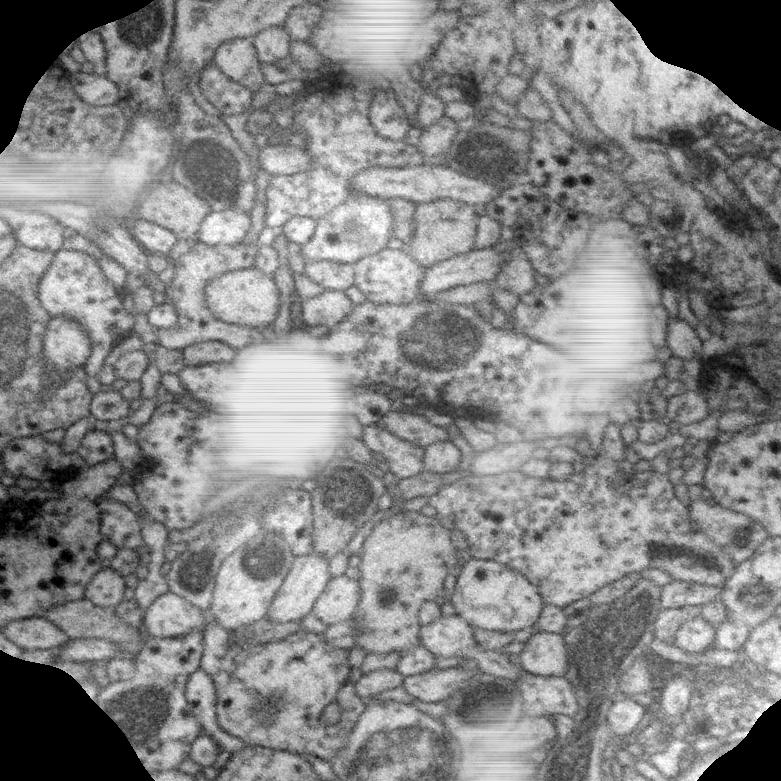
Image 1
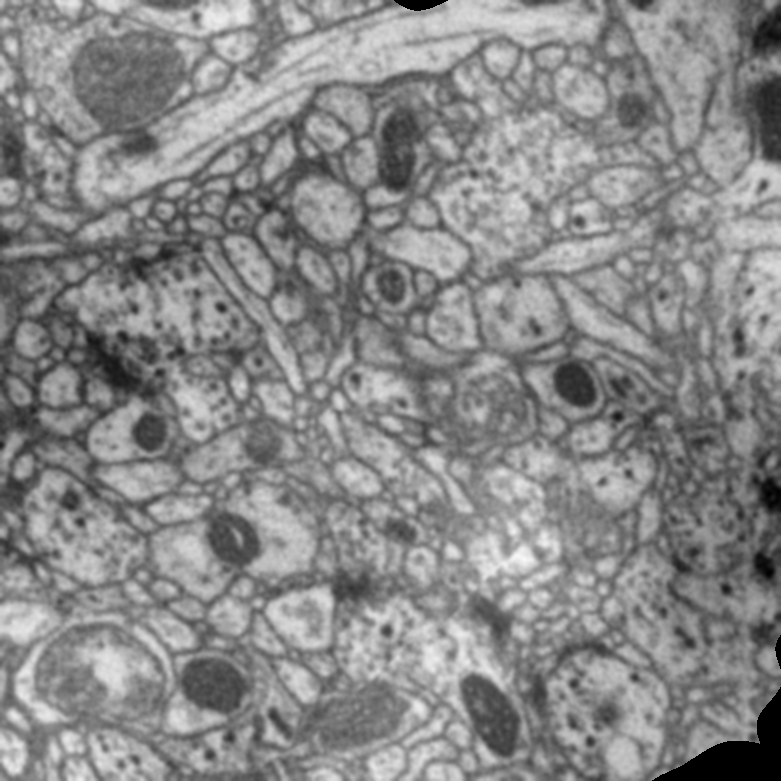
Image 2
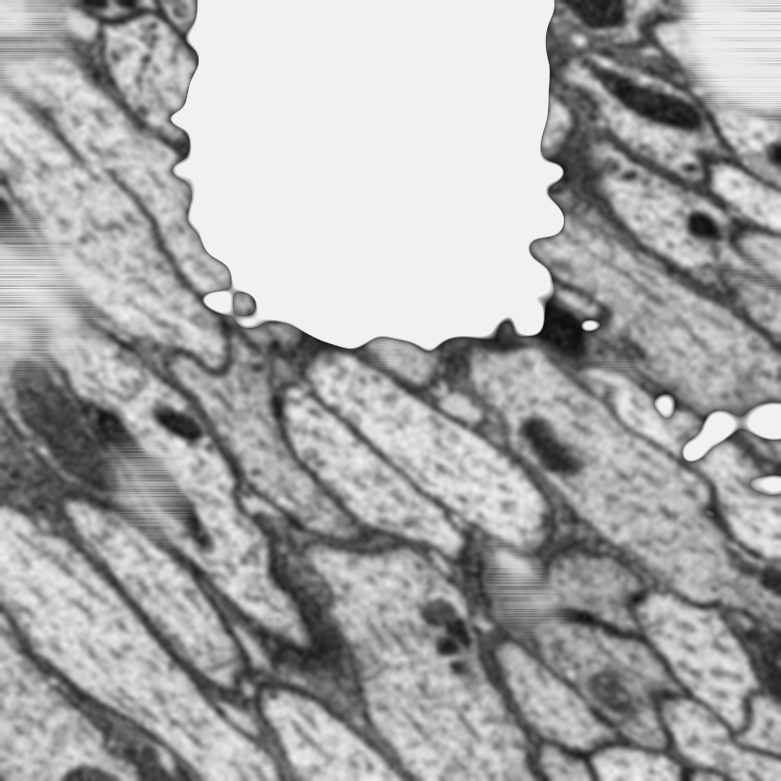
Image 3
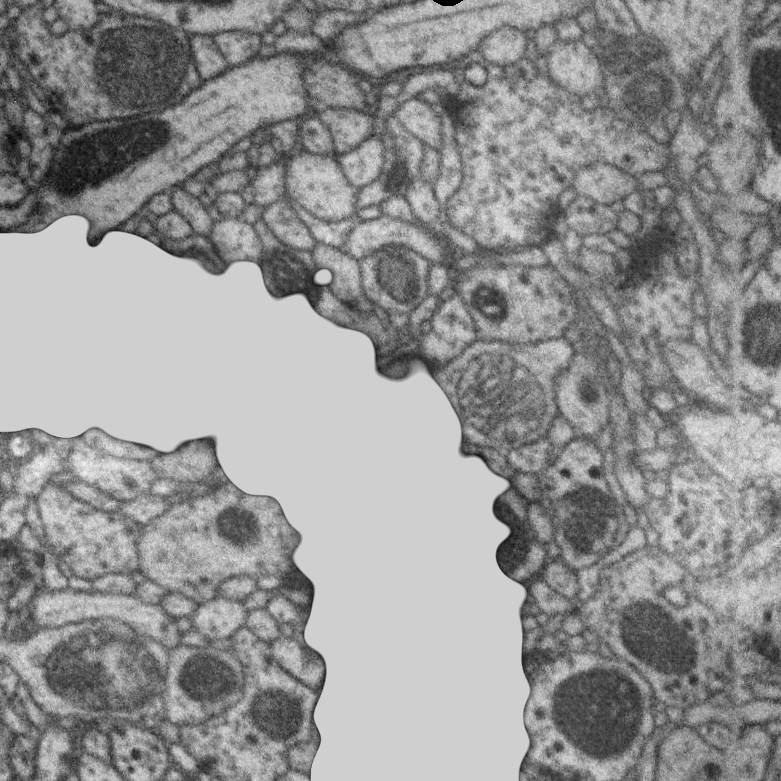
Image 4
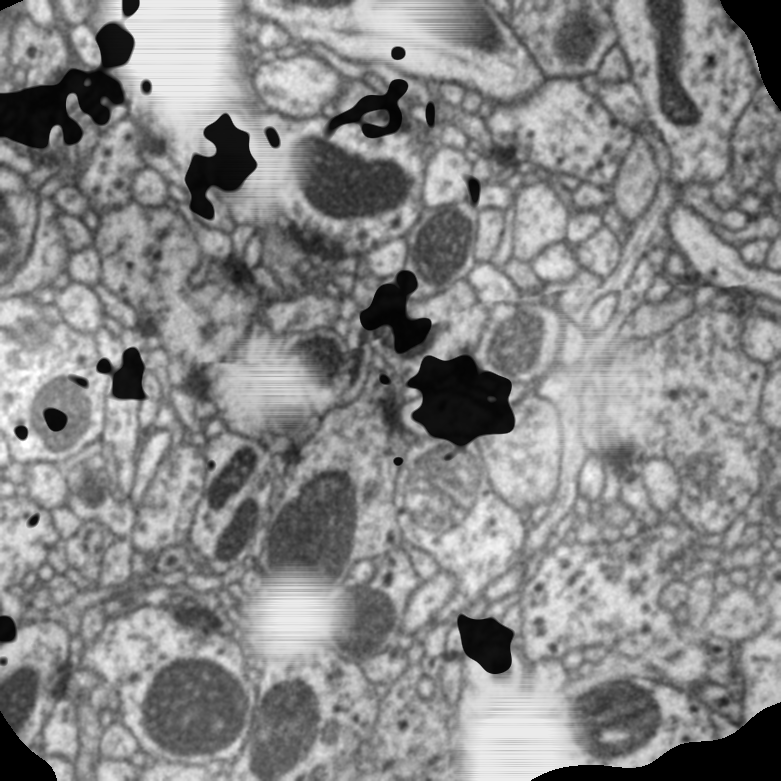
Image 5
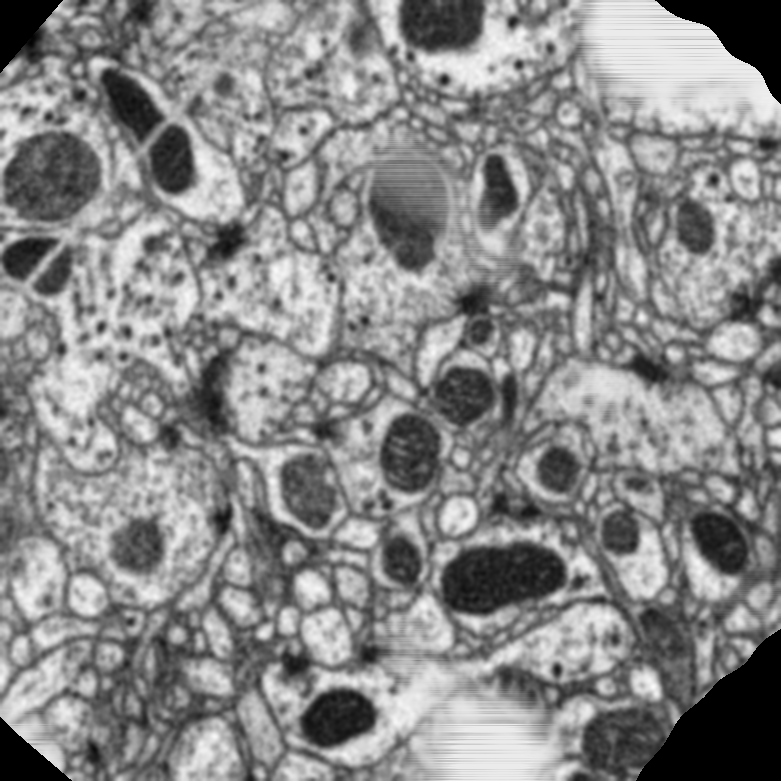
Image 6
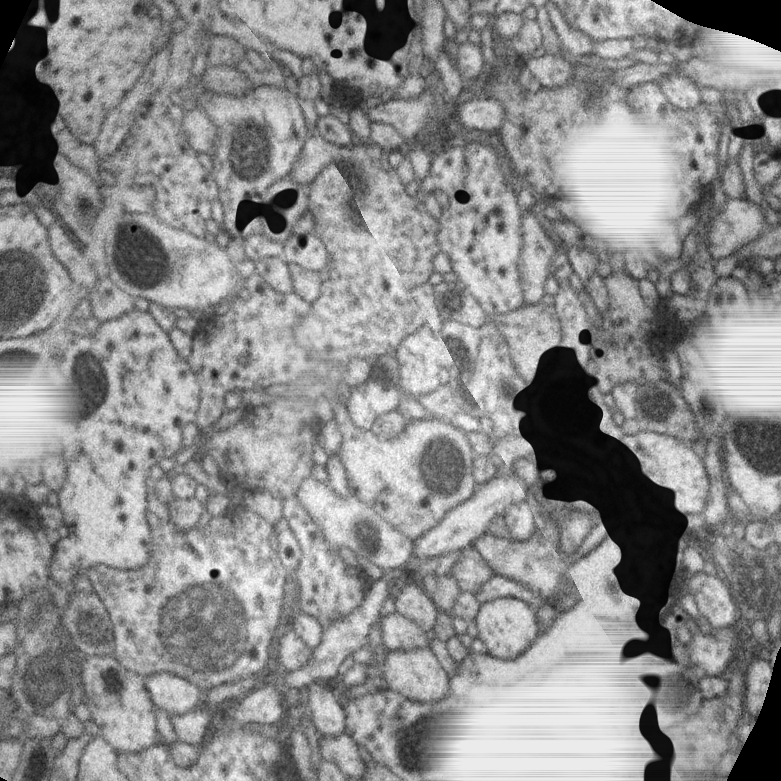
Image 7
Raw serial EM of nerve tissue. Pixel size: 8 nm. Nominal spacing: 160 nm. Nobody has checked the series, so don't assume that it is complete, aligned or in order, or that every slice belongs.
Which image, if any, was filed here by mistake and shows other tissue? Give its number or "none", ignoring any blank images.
3

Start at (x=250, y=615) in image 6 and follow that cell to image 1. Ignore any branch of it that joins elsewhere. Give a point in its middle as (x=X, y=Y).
(x=157, y=240)

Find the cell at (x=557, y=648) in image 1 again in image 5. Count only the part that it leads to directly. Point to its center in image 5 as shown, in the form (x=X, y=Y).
(x=121, y=429)

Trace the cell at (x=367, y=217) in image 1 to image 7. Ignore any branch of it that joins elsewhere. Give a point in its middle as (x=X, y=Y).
(x=468, y=519)

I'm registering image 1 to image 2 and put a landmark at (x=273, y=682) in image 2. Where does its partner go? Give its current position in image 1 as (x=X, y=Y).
(x=515, y=668)

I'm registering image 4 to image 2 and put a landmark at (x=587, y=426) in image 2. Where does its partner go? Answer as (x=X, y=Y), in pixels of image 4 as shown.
(x=597, y=419)

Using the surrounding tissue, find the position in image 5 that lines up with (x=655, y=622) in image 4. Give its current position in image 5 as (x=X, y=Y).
(x=299, y=725)

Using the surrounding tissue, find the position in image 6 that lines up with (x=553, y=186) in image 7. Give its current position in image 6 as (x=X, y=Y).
(x=608, y=256)

